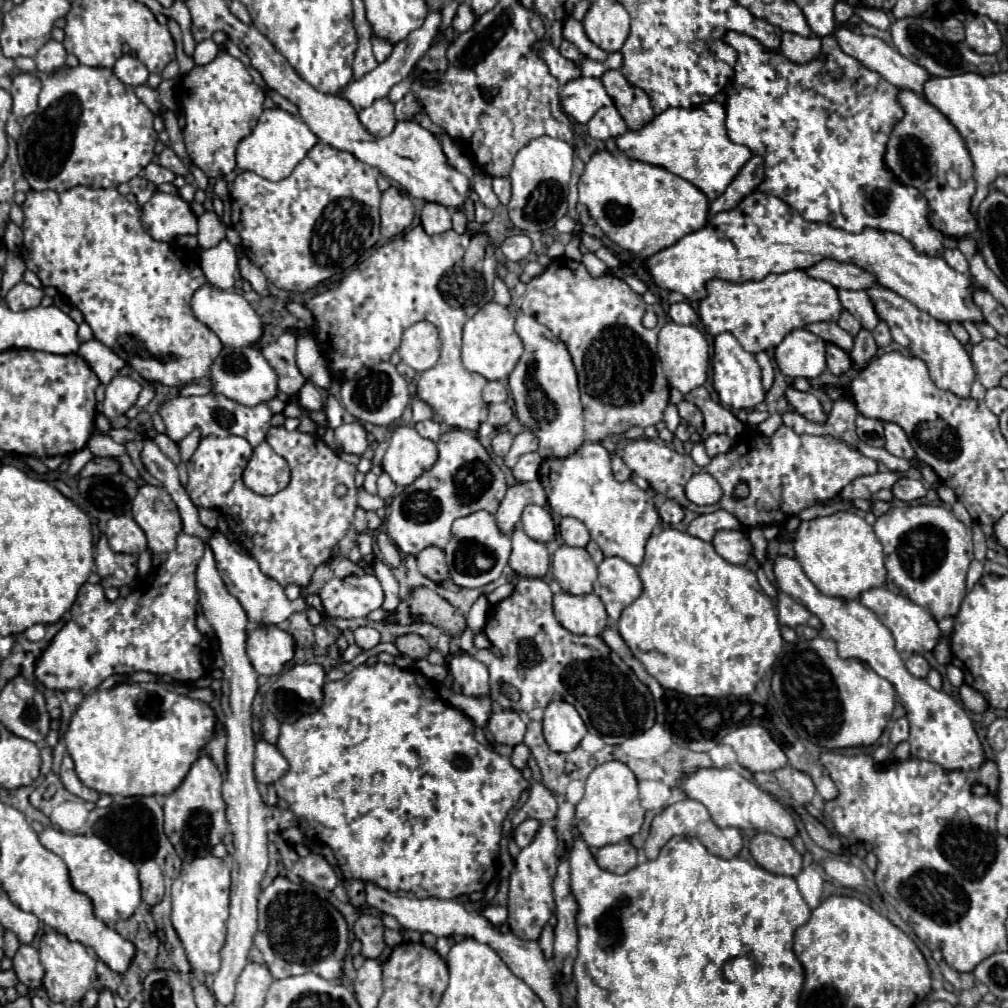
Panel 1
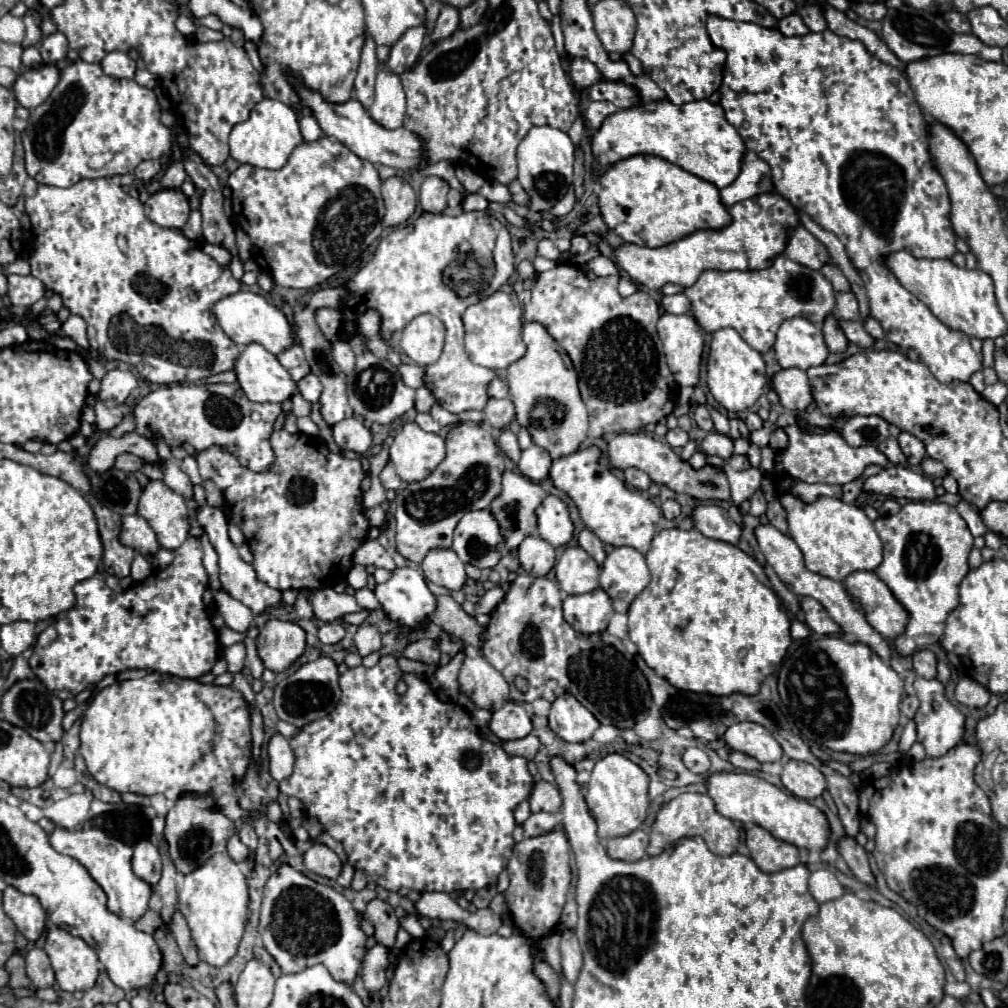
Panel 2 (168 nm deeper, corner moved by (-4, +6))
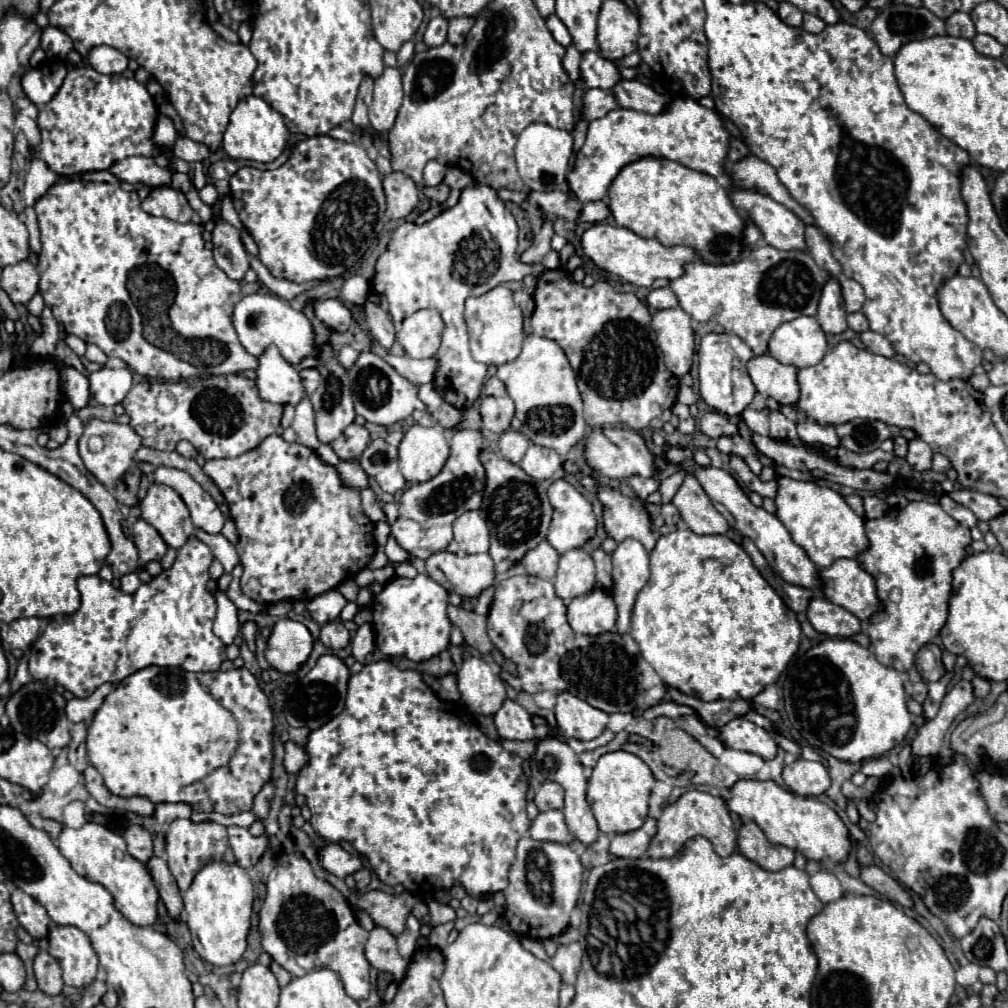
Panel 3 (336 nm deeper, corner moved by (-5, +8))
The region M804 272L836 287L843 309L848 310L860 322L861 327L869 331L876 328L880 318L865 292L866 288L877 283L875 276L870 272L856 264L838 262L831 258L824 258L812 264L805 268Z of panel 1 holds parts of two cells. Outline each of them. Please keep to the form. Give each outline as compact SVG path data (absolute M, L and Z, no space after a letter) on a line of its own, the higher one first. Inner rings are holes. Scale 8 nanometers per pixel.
M824 258L816 264L812 264L809 268L805 268L804 272L812 278L829 282L837 289L866 291L866 288L877 283L875 276L864 268L852 263L838 262L831 258Z
M838 288L837 292L843 309L848 310L860 322L861 327L869 331L876 328L880 318L876 315L874 304L868 299L865 290L854 291Z

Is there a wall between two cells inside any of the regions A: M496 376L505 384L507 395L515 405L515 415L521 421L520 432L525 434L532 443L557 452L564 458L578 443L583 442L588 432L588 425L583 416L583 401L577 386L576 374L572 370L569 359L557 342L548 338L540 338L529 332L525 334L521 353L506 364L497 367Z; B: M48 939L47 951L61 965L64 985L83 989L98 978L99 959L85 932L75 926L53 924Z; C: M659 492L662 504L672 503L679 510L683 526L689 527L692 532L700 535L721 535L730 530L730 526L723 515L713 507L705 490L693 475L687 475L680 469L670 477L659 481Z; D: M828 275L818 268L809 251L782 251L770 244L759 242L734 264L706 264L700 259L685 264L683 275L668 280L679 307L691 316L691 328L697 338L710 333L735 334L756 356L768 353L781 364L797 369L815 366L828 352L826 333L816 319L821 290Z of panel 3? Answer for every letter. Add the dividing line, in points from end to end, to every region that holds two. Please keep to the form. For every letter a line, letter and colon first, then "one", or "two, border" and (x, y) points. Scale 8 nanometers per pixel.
A: one
B: one
C: two, border (686, 474), (672, 496), (671, 502)
D: two, border (815, 317), (812, 315), (800, 315), (783, 322), (770, 335), (767, 342), (768, 352)

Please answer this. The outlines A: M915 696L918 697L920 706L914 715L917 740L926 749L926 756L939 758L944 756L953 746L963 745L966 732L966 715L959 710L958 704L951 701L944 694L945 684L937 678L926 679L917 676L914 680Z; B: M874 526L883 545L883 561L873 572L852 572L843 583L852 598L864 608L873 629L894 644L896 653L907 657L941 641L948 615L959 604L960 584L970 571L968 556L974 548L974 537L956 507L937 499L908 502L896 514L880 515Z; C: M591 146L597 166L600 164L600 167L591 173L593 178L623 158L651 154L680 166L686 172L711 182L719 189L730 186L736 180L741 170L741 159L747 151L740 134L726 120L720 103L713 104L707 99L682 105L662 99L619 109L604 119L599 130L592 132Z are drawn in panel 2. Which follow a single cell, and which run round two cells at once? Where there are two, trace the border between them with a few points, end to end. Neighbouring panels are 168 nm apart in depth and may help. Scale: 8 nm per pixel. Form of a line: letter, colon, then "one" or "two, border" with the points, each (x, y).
A: one
B: two, border (874, 571), (875, 575), (883, 581), (908, 613), (908, 621), (904, 631), (893, 642)
C: one

